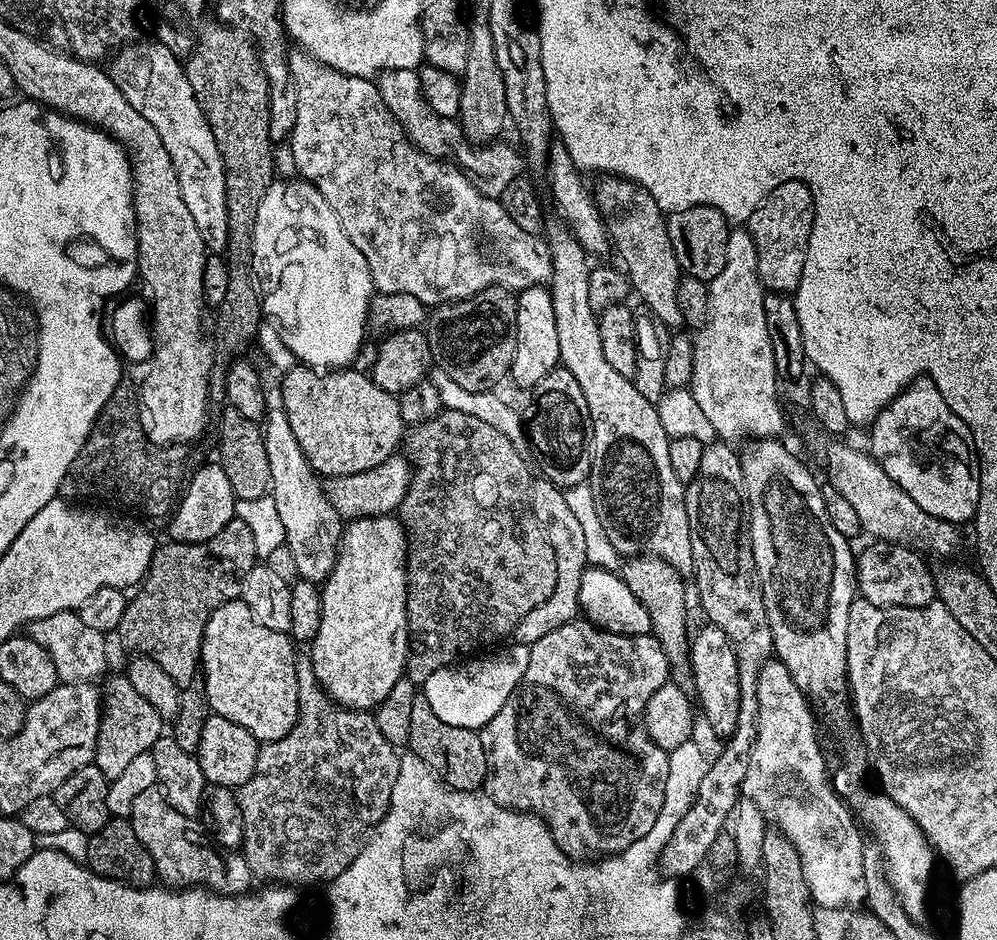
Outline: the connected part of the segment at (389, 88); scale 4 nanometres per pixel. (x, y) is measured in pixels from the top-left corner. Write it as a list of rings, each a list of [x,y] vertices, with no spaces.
[[[391,68],[388,72],[380,72],[378,87],[386,106],[392,115],[400,121],[404,133],[408,135],[412,145],[422,150],[427,156],[439,160],[454,161],[457,168],[475,184],[476,189],[487,196],[497,198],[504,195],[517,183],[520,171],[526,168],[521,153],[516,152],[508,144],[489,142],[477,146],[469,141],[460,127],[459,119],[451,116],[440,116],[424,97],[419,71],[415,68]]]

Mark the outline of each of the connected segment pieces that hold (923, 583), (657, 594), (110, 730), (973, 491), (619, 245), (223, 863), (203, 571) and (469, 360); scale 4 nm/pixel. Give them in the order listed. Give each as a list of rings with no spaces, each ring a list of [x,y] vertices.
[[[888,540],[868,542],[864,549],[859,549],[856,556],[856,586],[859,595],[866,602],[883,608],[921,608],[937,599],[936,578],[933,569],[923,560],[917,549],[906,544],[891,544]]]
[[[639,555],[625,559],[622,564],[622,575],[626,586],[634,590],[646,610],[650,614],[652,623],[651,635],[666,650],[666,658],[670,665],[671,683],[677,684],[684,692],[691,693],[694,685],[692,682],[692,661],[690,659],[690,632],[688,634],[688,616],[690,609],[686,606],[685,577],[670,562],[657,556]]]
[[[127,675],[110,676],[102,684],[102,711],[94,761],[109,782],[125,772],[128,763],[138,758],[138,754],[151,752],[154,742],[158,742],[166,728],[166,721],[160,717],[158,710],[154,710],[154,706],[150,706],[138,690],[134,690]]]
[[[917,376],[903,392],[899,392],[870,426],[870,455],[890,474],[890,478],[926,514],[942,518],[957,526],[971,521],[978,510],[980,465],[974,462],[972,437],[968,428],[946,406],[946,398],[927,376]]]
[[[605,175],[594,184],[594,195],[604,228],[608,231],[611,247],[620,255],[619,263],[628,274],[633,293],[640,295],[647,311],[655,316],[665,329],[684,324],[682,310],[678,310],[678,286],[682,275],[678,258],[674,258],[674,246],[670,246],[668,221],[658,202],[642,186],[620,176]]]
[[[159,787],[145,790],[134,801],[134,810],[130,819],[134,826],[134,834],[138,834],[142,846],[146,846],[146,850],[150,850],[150,858],[154,858],[157,877],[167,887],[179,890],[185,886],[203,886],[213,892],[240,894],[251,885],[248,883],[253,883],[252,871],[243,854],[236,850],[221,848],[199,819],[186,814],[178,814],[178,810],[174,810],[174,806],[168,804],[168,800]]]
[[[234,518],[222,531],[214,534],[214,538],[210,538],[206,542],[198,542],[197,544],[178,544],[175,542],[161,543],[157,547],[156,552],[152,555],[152,561],[148,567],[148,573],[144,575],[144,579],[140,581],[135,589],[136,597],[133,595],[129,599],[126,606],[126,614],[122,614],[122,622],[118,629],[118,637],[129,648],[129,653],[149,656],[154,658],[154,662],[158,662],[158,666],[162,666],[162,670],[166,670],[166,674],[170,674],[170,678],[174,678],[174,682],[178,685],[186,685],[191,682],[191,679],[201,671],[202,665],[200,662],[200,651],[202,650],[202,642],[204,641],[204,627],[210,618],[210,614],[214,614],[214,610],[218,606],[222,606],[226,602],[237,599],[244,591],[244,579],[250,570],[257,564],[258,557],[256,555],[254,537],[250,532],[249,526],[246,526],[242,520]]]
[[[487,288],[470,298],[437,304],[426,320],[426,335],[435,367],[446,370],[458,386],[491,392],[512,371],[516,349],[516,296],[507,288]]]

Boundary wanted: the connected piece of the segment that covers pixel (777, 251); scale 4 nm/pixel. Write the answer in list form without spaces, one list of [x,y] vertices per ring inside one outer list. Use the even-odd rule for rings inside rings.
[[[791,180],[782,182],[782,186],[772,191],[746,222],[758,250],[760,282],[768,292],[792,294],[800,287],[813,219],[812,195],[808,186],[801,180]]]

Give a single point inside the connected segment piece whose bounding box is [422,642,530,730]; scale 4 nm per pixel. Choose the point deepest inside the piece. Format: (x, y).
(466, 694)

